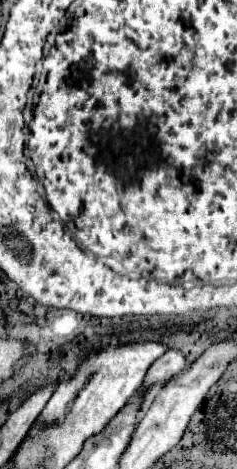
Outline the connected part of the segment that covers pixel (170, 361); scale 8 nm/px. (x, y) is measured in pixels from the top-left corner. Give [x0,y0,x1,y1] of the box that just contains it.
[143,350,187,388]

